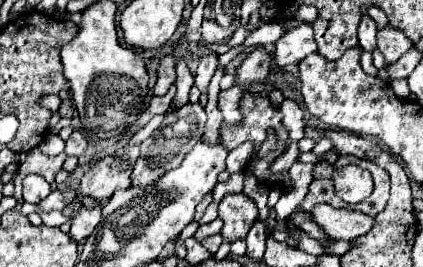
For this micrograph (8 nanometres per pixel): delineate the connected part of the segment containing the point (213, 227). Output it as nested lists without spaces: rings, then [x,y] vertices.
[[[217,218],[217,220],[213,220],[213,222],[209,222],[209,224],[203,224],[203,226],[199,226],[199,230],[195,232],[195,238],[201,242],[203,238],[207,238],[207,236],[211,236],[211,234],[219,234],[219,230],[221,230],[221,226],[223,226],[223,222],[221,222],[221,218]]]

